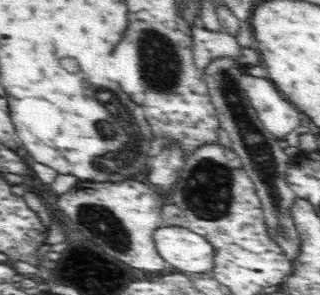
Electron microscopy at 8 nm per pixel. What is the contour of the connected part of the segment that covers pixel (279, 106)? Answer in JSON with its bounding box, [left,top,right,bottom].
[241,75,301,139]

